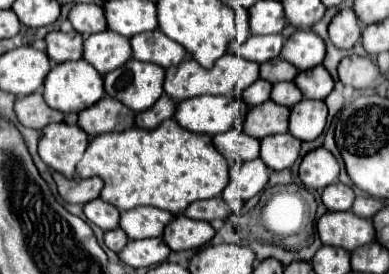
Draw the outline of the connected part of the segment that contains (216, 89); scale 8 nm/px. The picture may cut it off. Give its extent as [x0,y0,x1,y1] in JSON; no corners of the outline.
[165,53,259,101]

